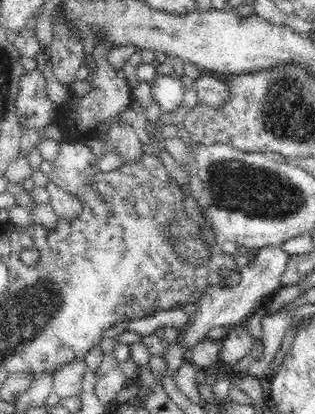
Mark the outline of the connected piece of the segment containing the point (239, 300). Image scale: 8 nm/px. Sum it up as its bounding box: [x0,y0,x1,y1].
[162,246,288,377]

